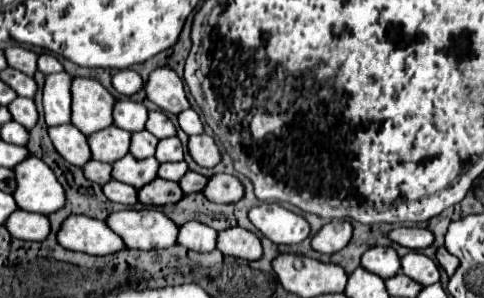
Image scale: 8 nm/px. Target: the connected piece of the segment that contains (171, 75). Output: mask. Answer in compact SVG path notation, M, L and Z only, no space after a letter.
M155 68L145 82L145 94L153 104L171 114L191 108L183 90L183 80L171 68Z

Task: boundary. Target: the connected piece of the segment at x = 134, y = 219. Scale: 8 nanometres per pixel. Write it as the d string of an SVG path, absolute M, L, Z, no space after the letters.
M121 210L109 214L105 222L127 248L169 248L177 240L177 226L159 210Z

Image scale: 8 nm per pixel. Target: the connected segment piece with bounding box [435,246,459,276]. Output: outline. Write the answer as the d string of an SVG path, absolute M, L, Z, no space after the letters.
M441 246L441 248L437 248L437 254L435 254L435 258L437 258L437 262L443 266L443 270L451 276L453 274L453 270L457 268L457 258L453 258L453 254L449 254L447 250L445 250L445 246Z

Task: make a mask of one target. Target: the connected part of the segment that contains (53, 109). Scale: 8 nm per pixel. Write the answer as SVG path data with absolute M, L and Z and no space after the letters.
M67 72L47 74L43 86L43 114L47 126L71 122L71 98L69 98L71 76Z

